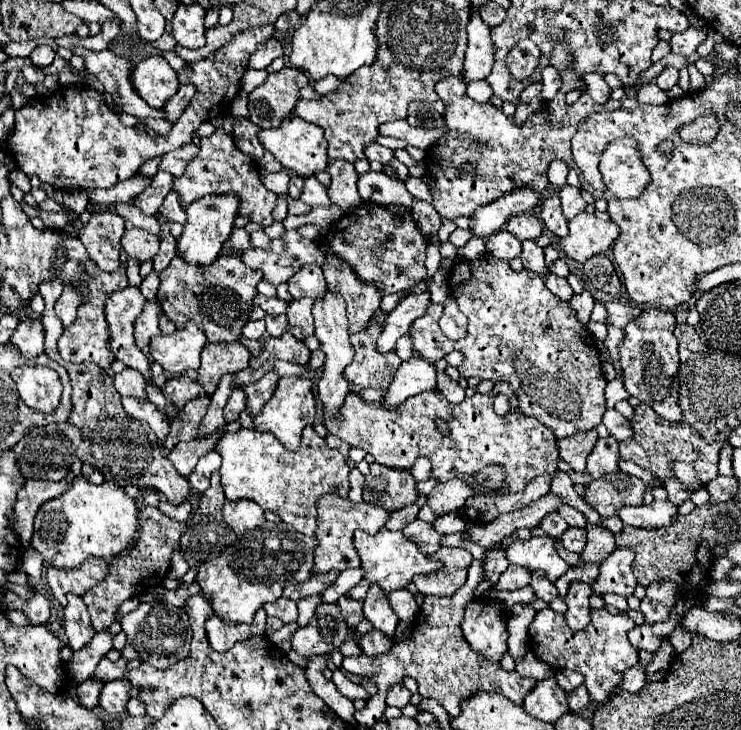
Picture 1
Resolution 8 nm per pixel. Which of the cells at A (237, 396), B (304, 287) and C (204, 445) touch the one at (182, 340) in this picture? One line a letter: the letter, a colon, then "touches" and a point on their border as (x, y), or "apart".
A: apart
B: apart
C: apart

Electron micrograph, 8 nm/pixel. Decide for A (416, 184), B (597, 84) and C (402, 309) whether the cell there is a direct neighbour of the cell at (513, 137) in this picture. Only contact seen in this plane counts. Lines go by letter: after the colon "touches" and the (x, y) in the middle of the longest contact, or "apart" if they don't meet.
A: touches (431, 195)
B: touches (594, 100)
C: apart

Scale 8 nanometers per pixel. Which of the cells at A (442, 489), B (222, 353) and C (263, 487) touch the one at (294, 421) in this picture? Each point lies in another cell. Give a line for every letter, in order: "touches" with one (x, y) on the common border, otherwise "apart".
A: apart
B: apart
C: touches (280, 441)

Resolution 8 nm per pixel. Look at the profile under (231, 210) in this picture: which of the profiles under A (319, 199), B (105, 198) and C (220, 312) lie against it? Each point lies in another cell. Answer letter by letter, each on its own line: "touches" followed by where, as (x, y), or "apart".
A: apart
B: apart
C: touches (196, 264)

